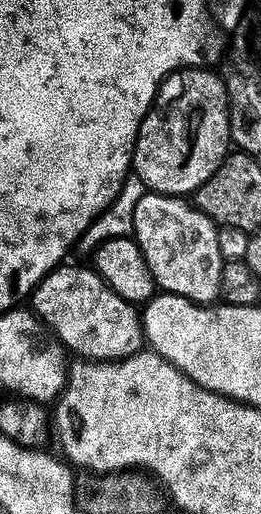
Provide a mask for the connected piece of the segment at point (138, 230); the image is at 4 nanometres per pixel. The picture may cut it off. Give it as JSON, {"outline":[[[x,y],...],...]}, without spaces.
{"outline":[[[148,191],[136,207],[133,240],[139,244],[149,263],[156,286],[164,293],[184,297],[198,305],[214,306],[223,296],[225,262],[221,255],[220,232],[220,226],[215,224],[212,217],[205,215],[190,200],[182,197],[162,197],[159,193]]]}

